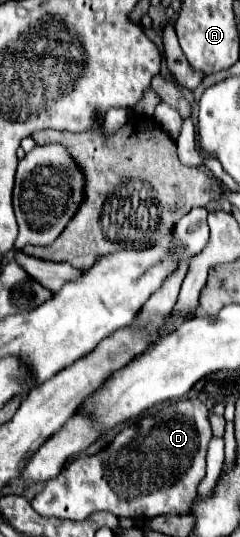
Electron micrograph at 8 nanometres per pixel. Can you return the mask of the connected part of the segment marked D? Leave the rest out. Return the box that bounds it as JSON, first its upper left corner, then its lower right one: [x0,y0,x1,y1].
[31,399,213,521]

